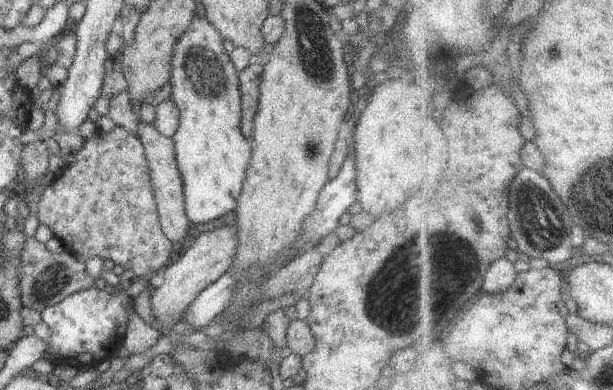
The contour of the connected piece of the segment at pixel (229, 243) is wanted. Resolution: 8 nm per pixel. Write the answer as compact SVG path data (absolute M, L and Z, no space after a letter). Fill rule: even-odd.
M223 224L197 236L185 254L178 256L177 261L163 272L162 284L155 289L151 297L150 316L155 316L165 328L170 330L174 324L181 321L181 316L184 316L187 307L195 302L195 298L231 268L237 252L238 230L236 224Z

